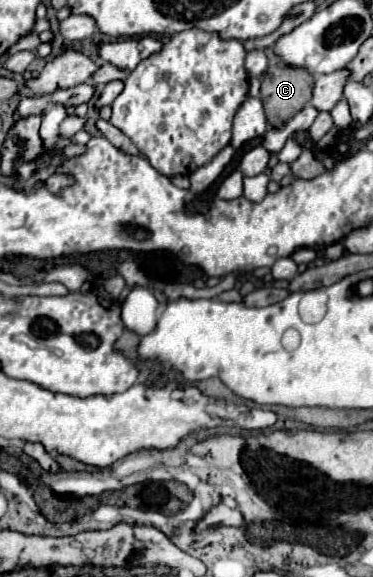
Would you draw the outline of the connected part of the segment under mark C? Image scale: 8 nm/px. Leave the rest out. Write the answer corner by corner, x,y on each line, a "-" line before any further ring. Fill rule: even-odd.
275,65
263,73
261,101
267,121
275,127
285,123
291,115
309,103
315,79
307,69
293,65

